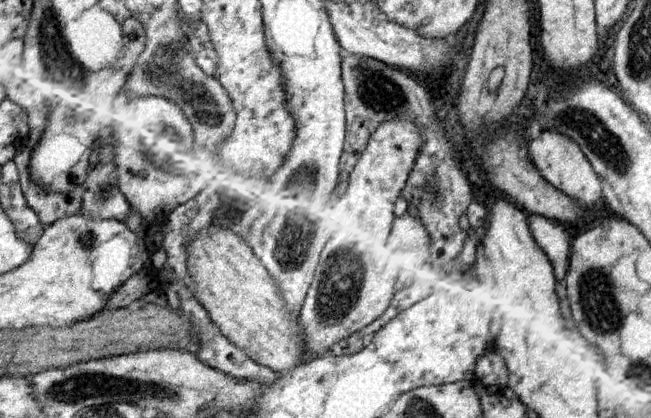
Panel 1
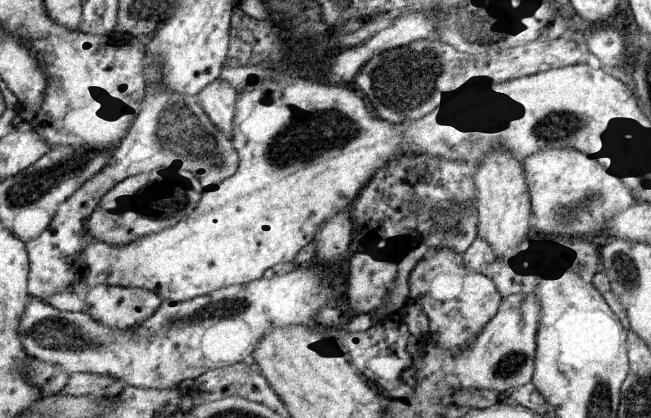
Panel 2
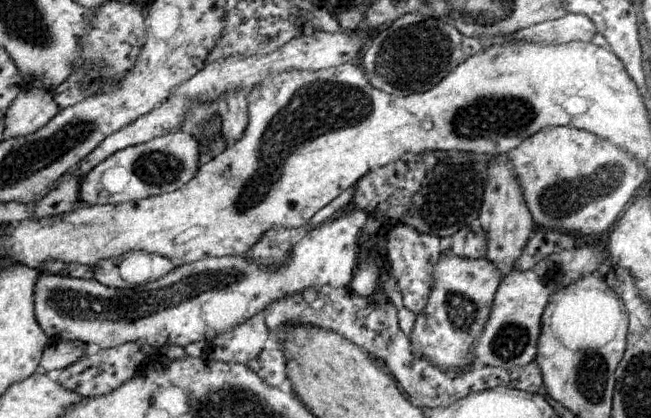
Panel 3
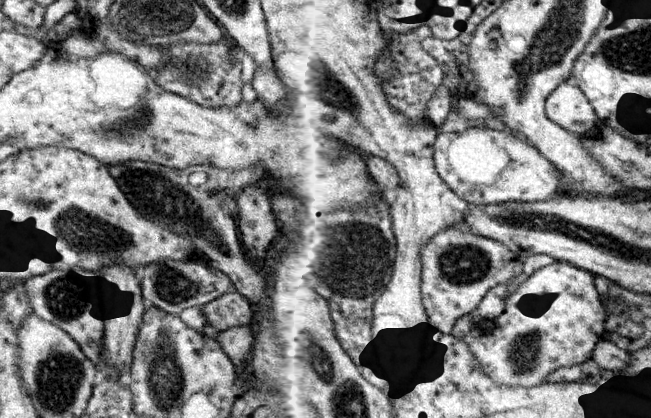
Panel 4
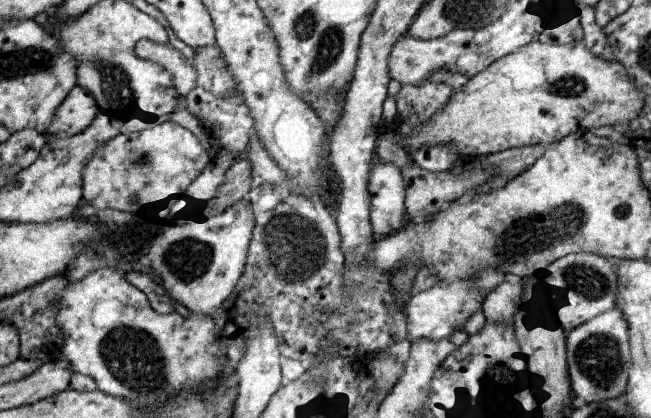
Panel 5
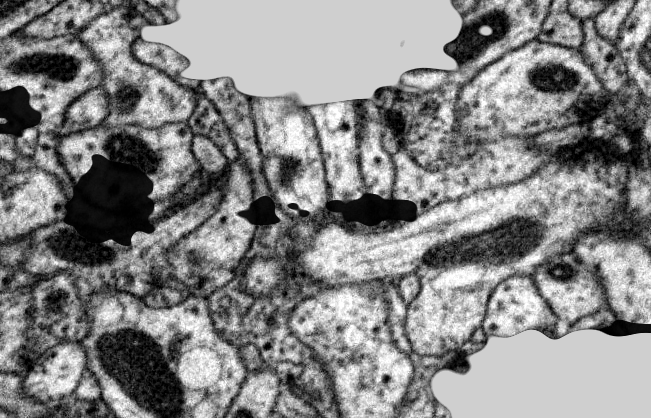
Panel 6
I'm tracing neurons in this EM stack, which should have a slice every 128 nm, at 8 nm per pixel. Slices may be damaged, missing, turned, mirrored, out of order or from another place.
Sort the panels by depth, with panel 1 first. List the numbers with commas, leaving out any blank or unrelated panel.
1, 2, 3, 4, 5, 6

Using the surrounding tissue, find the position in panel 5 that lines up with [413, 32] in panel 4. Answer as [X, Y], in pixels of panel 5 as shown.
[221, 26]

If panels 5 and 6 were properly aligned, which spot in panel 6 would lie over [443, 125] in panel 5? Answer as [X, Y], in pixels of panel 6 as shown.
[443, 125]

